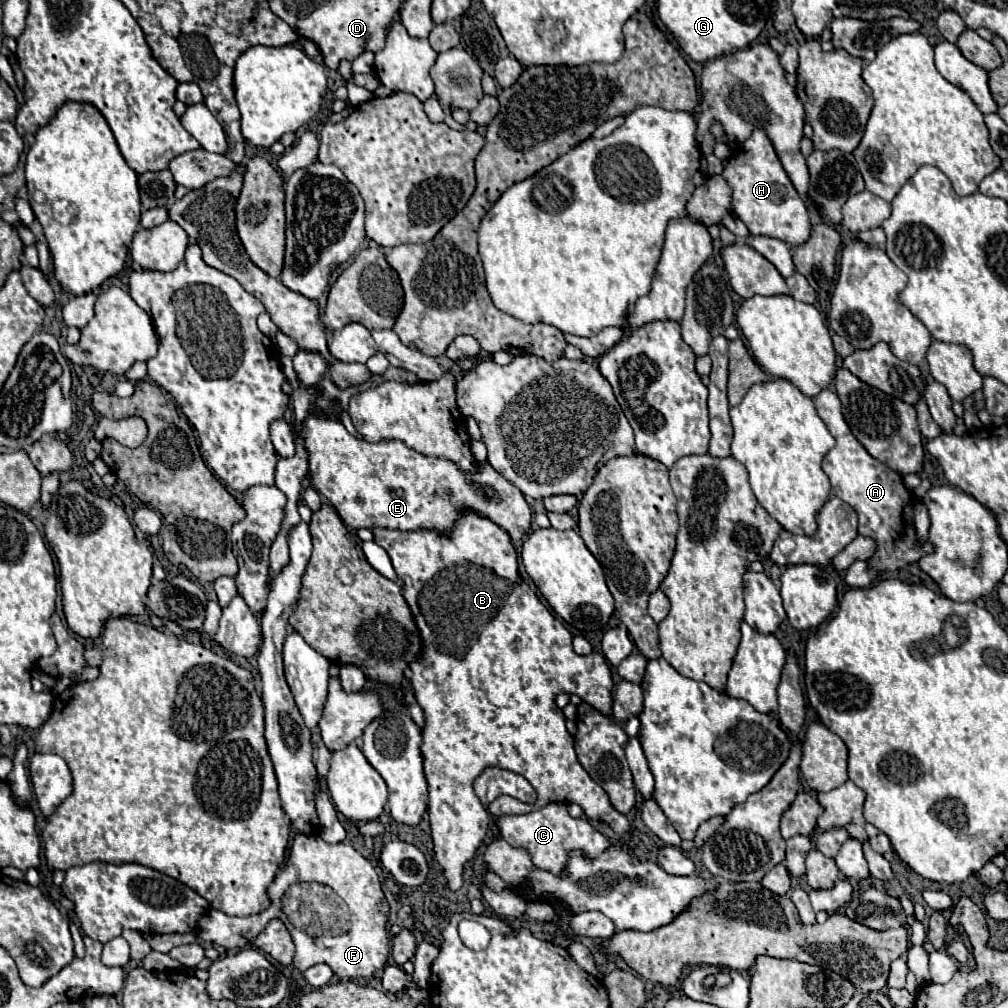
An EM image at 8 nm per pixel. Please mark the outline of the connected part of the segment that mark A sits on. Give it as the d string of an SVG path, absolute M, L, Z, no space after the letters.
M825 389L813 397L815 409L831 435L835 437L835 447L823 459L823 471L829 475L831 495L837 495L845 503L849 503L859 515L859 535L867 535L875 539L877 549L873 553L873 567L879 571L895 571L909 563L917 563L921 557L933 553L933 545L929 541L917 541L917 529L913 523L915 509L911 491L905 487L903 477L889 469L885 463L873 459L867 449L855 439L849 425L843 419L839 397Z

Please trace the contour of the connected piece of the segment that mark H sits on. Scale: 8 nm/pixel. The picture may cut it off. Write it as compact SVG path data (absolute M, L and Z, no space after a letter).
M753 129L751 137L743 143L743 147L727 161L723 169L723 177L733 189L731 211L737 215L749 229L751 235L767 235L777 237L789 245L803 243L809 239L811 219L805 203L793 189L777 153L767 137L765 129Z

